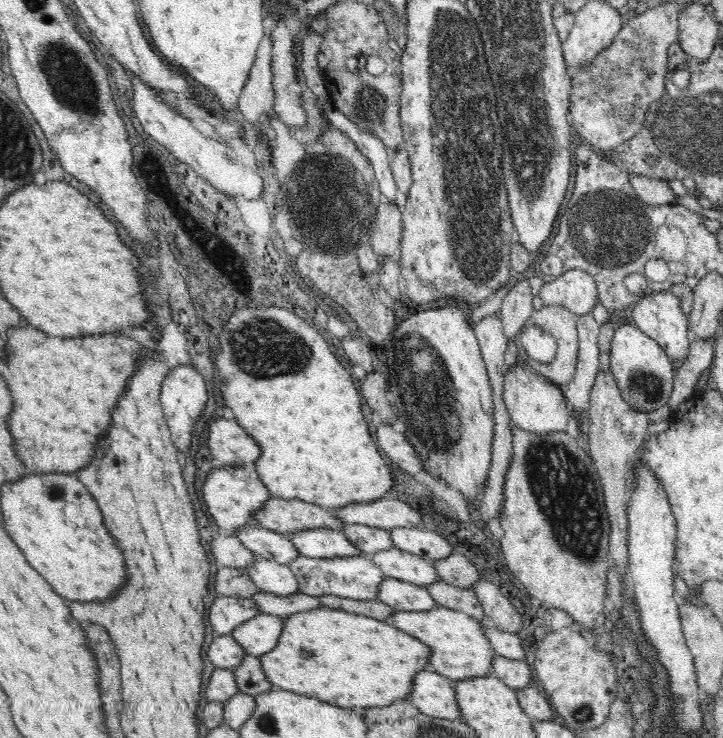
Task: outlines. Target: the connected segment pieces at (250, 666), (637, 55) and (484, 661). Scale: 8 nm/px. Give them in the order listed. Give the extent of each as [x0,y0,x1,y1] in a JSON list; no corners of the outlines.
[[232,655,274,697],[569,4,679,155],[386,607,496,683]]

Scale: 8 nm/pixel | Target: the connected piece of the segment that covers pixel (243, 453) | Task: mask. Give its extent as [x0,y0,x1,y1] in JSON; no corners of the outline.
[208,420,260,466]

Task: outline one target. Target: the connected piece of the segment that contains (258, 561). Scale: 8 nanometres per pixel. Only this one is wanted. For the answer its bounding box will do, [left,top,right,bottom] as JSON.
[246,556,299,596]

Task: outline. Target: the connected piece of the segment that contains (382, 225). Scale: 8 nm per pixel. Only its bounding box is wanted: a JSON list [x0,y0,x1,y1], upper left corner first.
[371,199,403,256]

